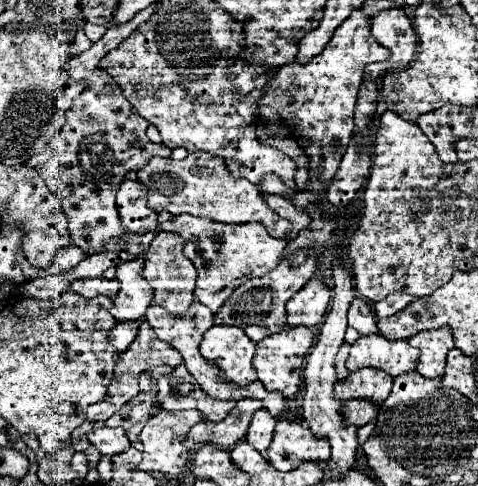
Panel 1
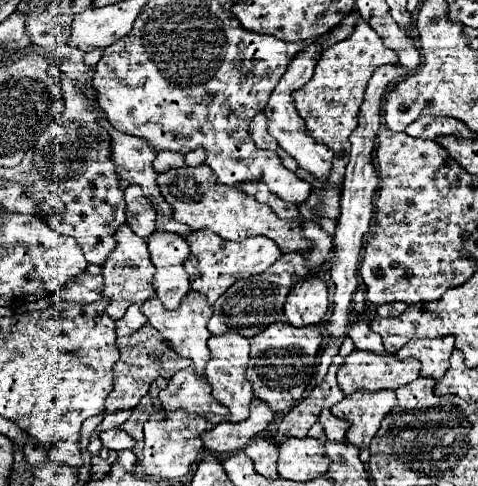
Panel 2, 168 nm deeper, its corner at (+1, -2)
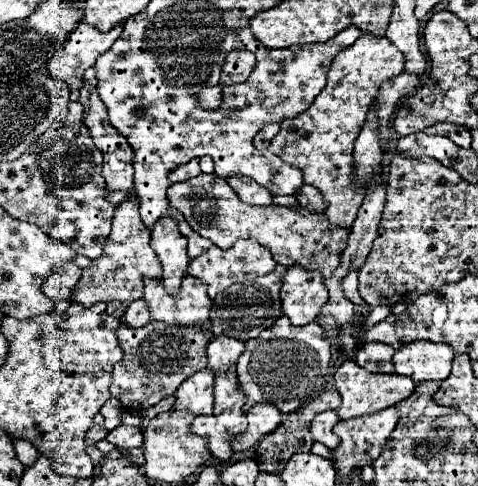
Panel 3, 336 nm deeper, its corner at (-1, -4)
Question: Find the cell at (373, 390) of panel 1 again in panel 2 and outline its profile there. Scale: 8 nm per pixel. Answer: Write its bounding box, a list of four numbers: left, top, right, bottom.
[331,391,397,447]

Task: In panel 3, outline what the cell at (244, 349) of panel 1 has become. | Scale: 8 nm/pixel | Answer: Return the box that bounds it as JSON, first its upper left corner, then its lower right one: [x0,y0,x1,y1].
[190,335,247,463]

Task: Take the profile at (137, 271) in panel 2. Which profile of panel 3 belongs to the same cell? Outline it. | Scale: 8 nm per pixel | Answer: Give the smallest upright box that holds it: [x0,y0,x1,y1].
[71,191,161,317]

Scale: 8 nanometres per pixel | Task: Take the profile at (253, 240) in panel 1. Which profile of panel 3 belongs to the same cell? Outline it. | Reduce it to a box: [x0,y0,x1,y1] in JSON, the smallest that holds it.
[187,239,277,299]

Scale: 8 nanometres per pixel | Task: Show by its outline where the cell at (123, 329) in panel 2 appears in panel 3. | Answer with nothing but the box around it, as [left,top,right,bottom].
[125,299,151,329]

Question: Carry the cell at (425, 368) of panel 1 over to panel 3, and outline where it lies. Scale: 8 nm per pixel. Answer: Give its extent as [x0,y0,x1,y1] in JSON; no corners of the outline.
[393,341,455,383]

